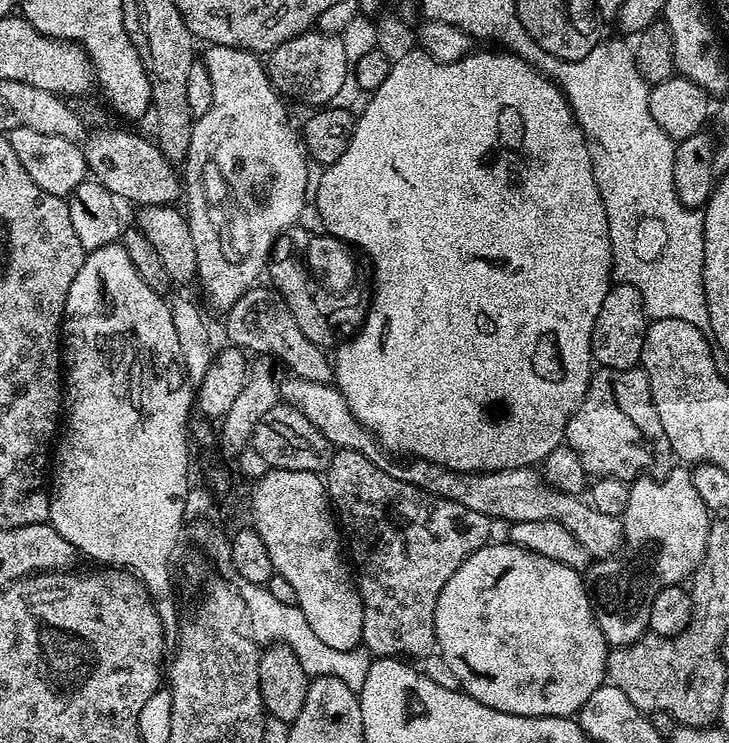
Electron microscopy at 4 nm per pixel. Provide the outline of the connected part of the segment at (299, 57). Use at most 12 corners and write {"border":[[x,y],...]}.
{"border":[[309,30],[267,57],[281,97],[331,105],[350,79],[340,36]]}

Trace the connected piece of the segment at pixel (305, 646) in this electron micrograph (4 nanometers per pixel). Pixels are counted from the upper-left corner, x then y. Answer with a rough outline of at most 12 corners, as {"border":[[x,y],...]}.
{"border":[[265,585],[238,591],[257,645],[290,646],[308,677],[338,678],[360,693],[367,648],[333,650],[300,607]]}

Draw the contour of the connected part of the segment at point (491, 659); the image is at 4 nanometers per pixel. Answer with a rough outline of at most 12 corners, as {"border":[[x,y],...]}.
{"border":[[489,542],[438,594],[469,696],[575,717],[610,646],[589,585]]}

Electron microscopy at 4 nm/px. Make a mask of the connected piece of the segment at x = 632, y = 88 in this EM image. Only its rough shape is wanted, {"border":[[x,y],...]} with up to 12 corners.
{"border":[[635,51],[519,53],[587,138],[612,271],[711,337],[704,218]]}

